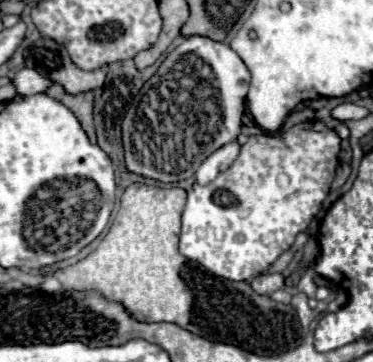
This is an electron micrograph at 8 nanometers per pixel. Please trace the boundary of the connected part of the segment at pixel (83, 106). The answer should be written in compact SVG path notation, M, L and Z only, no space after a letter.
M53 84L47 90L49 96L53 96L55 100L59 100L61 104L65 104L71 112L75 112L75 116L79 118L83 130L87 132L89 140L95 142L95 128L93 128L93 92L87 90L85 94L65 94L65 90L61 90L61 86Z

